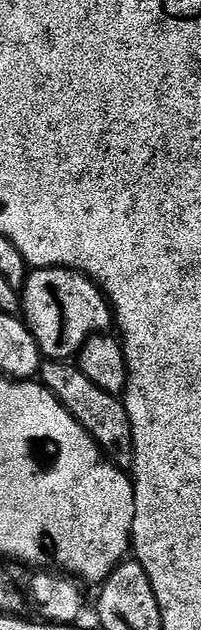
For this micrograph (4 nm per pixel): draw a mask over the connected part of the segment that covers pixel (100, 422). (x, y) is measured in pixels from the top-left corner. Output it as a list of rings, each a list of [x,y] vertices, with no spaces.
[[[47,360],[41,368],[41,383],[63,403],[65,410],[73,414],[75,421],[99,443],[108,460],[124,470],[135,462],[133,454],[133,434],[129,414],[122,399],[89,382],[85,374],[74,363],[66,360]]]

